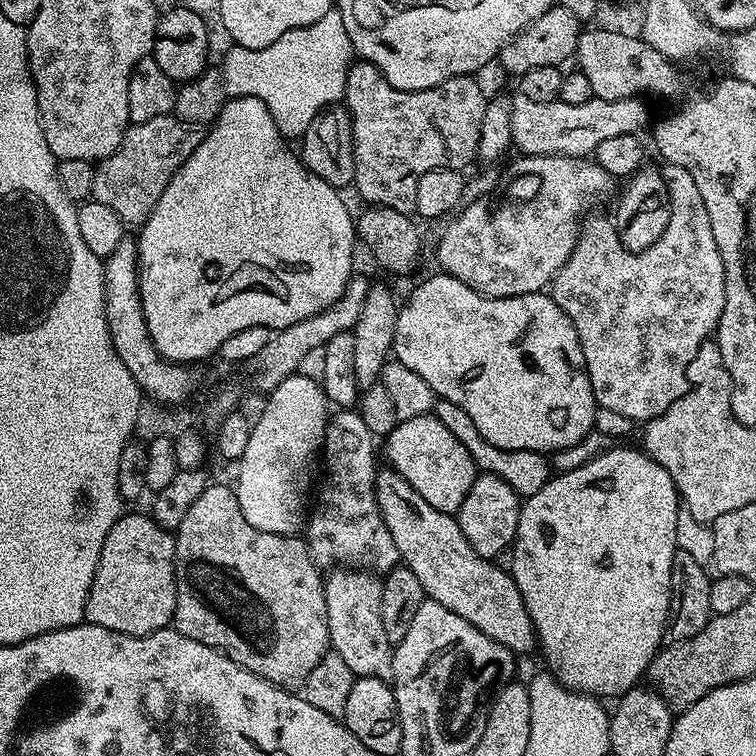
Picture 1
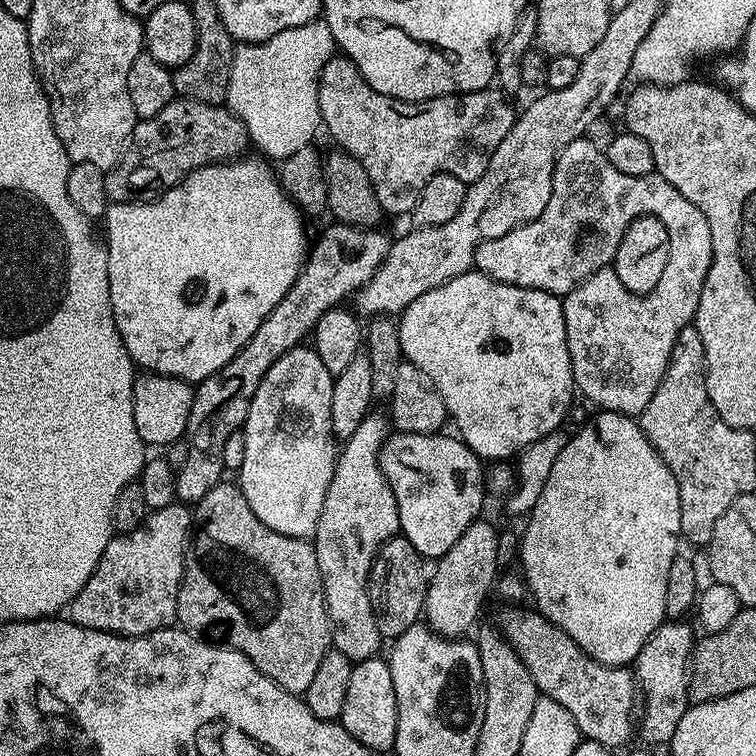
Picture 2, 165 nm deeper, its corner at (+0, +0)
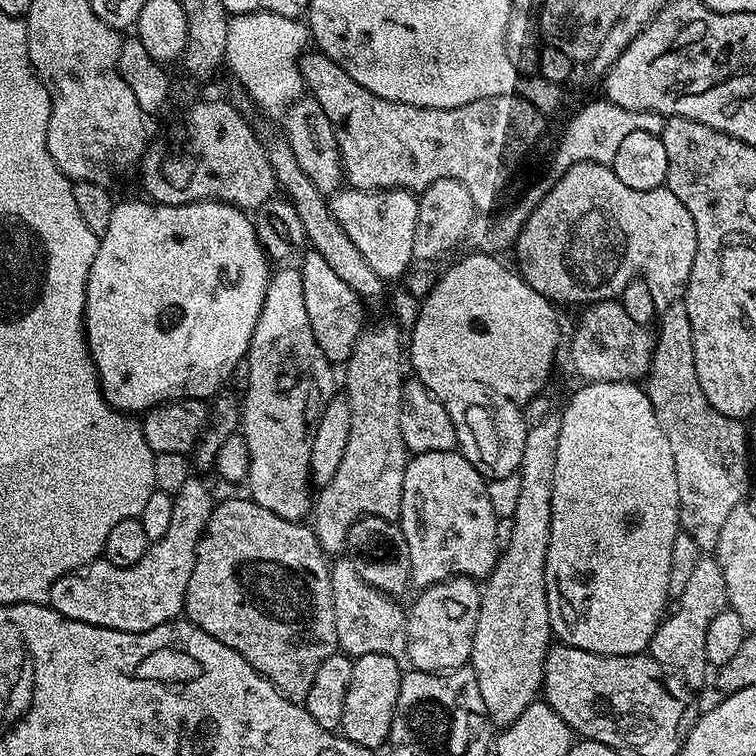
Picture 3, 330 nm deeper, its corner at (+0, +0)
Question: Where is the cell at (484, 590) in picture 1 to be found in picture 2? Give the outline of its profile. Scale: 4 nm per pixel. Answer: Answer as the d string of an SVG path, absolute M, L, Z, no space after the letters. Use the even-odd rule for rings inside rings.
M508 606L500 616L499 631L512 643L522 658L522 666L530 670L537 693L554 698L558 706L570 710L570 718L578 726L581 737L598 742L609 750L620 748L634 736L632 707L638 704L638 685L627 667L603 664L590 658L557 624L550 622L539 610L524 606Z

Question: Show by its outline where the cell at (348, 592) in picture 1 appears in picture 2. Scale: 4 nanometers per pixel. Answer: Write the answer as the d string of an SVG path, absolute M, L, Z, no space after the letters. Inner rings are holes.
M373 410L368 413L366 418L362 418L362 426L358 426L358 430L354 430L354 434L350 434L350 438L343 441L336 457L336 469L334 478L330 482L330 490L326 490L326 502L322 502L322 514L318 518L314 537L316 557L324 583L328 621L332 623L332 647L342 654L346 654L346 658L350 658L354 662L368 660L381 651L379 648L382 637L374 622L374 610L370 606L368 575L372 569L372 559L375 558L376 551L392 536L400 532L400 519L394 490L390 486L390 482L386 482L380 469L380 451L389 435L389 417L385 413L383 416L379 410Z

